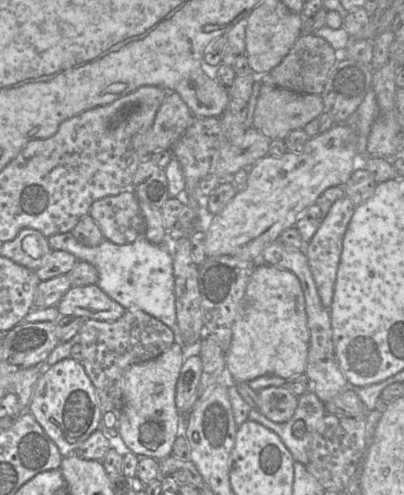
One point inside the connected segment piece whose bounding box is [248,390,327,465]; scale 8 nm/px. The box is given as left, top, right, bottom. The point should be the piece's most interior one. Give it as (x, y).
(297, 433)

